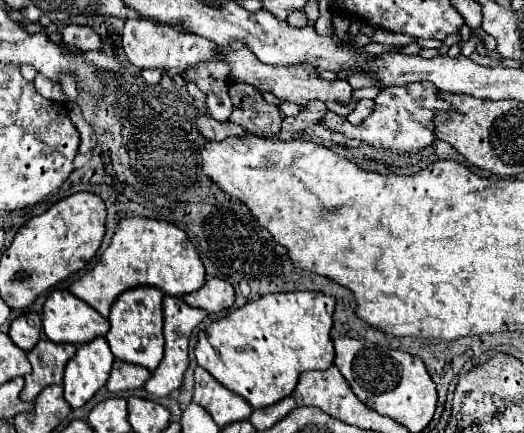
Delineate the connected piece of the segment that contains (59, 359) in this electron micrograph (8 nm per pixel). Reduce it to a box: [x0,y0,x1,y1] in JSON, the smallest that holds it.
[21,339,75,401]

